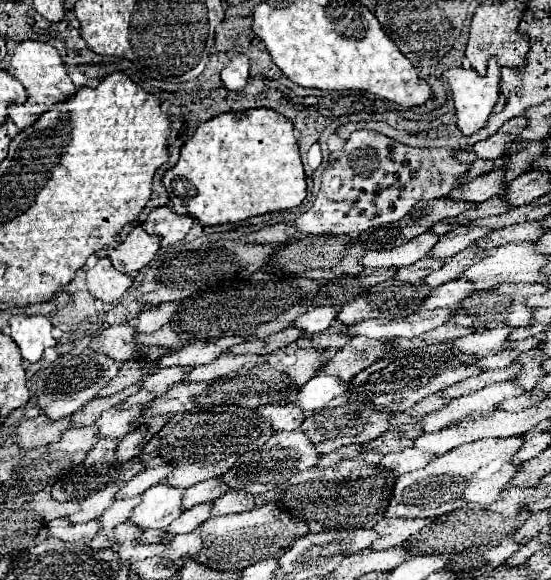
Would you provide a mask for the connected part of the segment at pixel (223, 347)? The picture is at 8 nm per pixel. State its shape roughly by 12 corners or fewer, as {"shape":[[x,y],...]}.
{"shape":[[243,337],[187,345],[159,359],[159,367],[197,367],[215,361]]}

